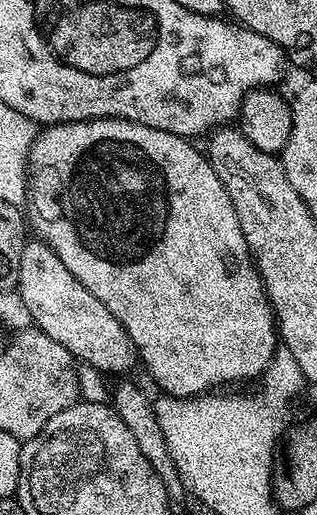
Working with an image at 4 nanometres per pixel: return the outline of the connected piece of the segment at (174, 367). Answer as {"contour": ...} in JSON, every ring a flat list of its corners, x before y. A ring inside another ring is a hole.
{"contour":[[83,119,80,123,52,123,44,126,31,142,29,156,29,182,25,207,31,210,29,227,36,231,38,238,65,261,65,269,97,297,121,321,127,336,137,352,141,363,147,366,155,378,160,392,176,395,179,399,193,399,219,389,222,383,235,383,238,379,255,379,266,372,275,358,277,346,277,324,273,308,263,290,263,281,251,258,249,248,238,225,233,201,226,193,225,185,217,177,211,163,202,150,194,147,190,138,174,135,161,129,147,127,143,123,131,123,128,119]]}

